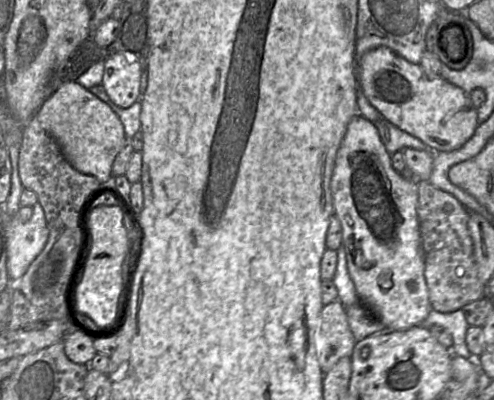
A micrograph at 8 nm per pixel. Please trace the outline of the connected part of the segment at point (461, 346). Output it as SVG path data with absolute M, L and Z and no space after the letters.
M432 309L421 326L429 328L432 325L440 325L446 328L452 335L452 355L465 357L467 359L472 356L466 344L466 333L469 325L462 309L448 313Z

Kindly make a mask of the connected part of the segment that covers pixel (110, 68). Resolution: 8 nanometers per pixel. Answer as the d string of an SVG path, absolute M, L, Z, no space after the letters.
M130 51L118 52L104 62L101 85L114 104L128 108L139 99L141 75L139 57Z

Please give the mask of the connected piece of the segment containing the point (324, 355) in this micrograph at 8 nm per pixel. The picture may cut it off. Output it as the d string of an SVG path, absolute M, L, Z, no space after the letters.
M338 300L323 306L315 331L316 354L323 373L342 357L351 356L356 343L345 306Z

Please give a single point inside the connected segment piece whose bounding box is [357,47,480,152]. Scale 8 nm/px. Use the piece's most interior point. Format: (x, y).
(439, 113)

